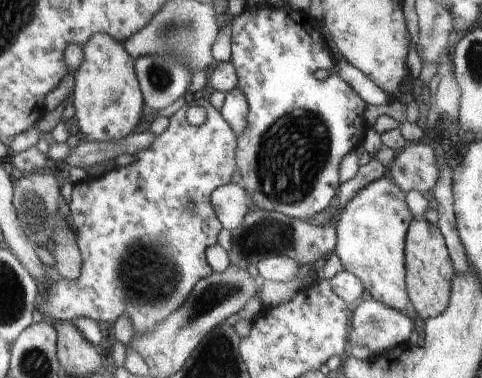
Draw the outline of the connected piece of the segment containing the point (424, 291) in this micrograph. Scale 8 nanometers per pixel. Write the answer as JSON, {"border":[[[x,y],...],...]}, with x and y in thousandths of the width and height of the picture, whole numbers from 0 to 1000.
{"border":[[[863,577],[855,587],[855,608],[844,611],[844,624],[846,661],[840,672],[846,672],[846,780],[853,783],[867,836],[884,849],[925,825],[944,746],[944,706],[925,632],[905,593]]]}

